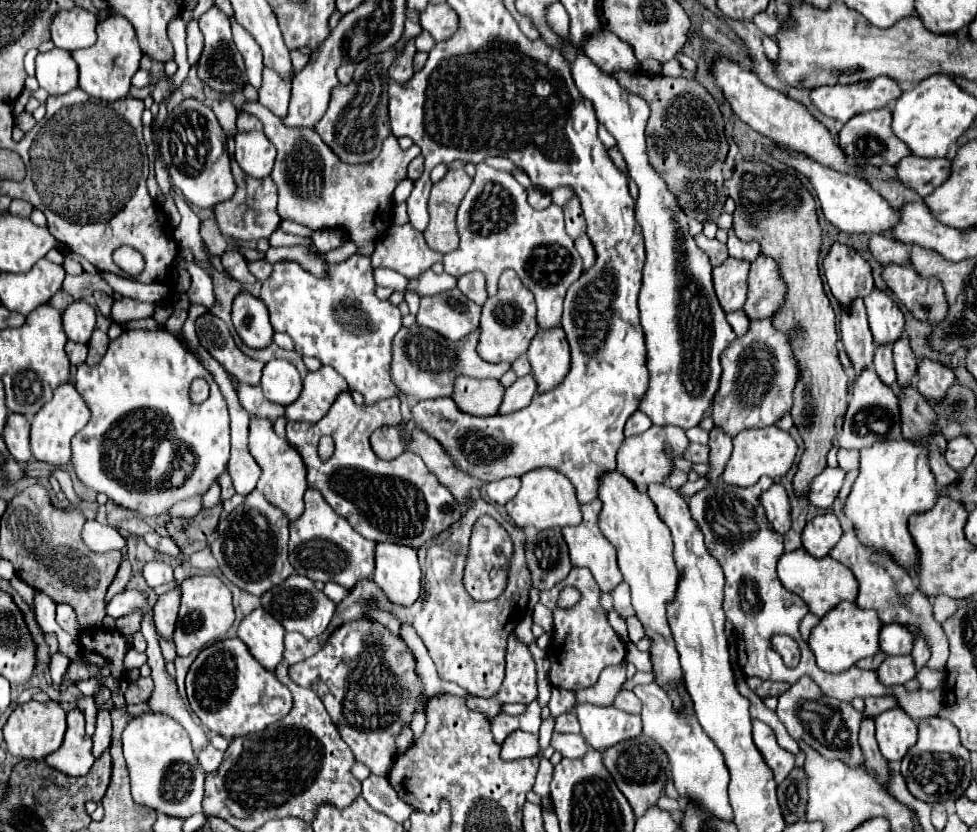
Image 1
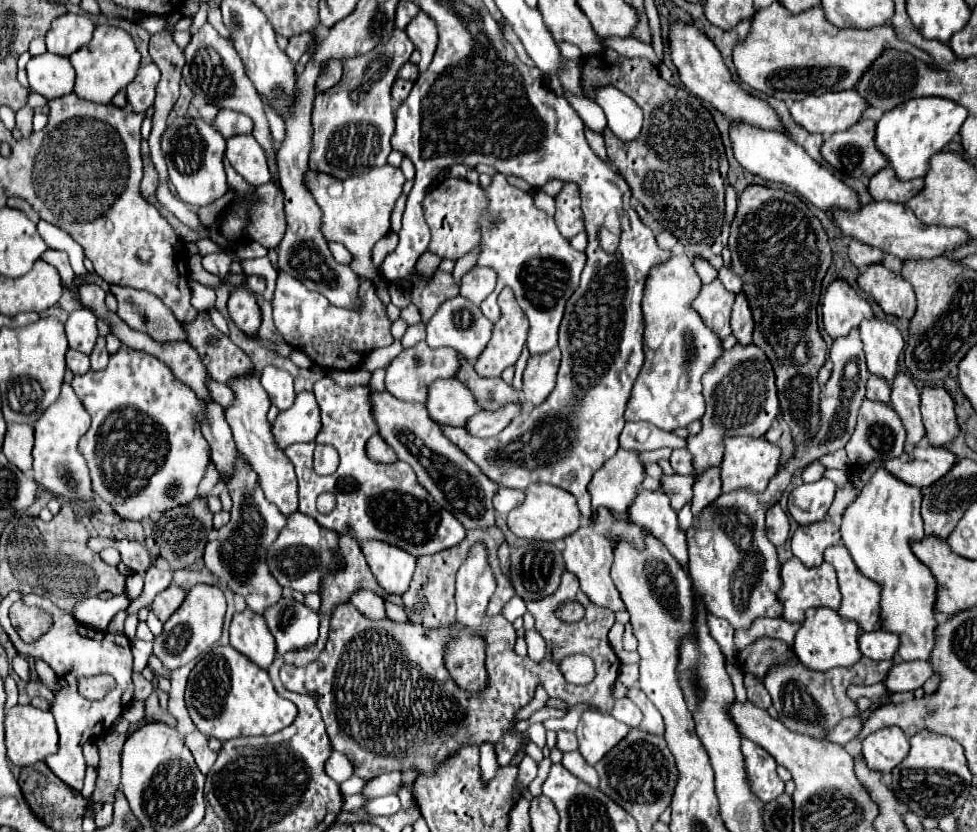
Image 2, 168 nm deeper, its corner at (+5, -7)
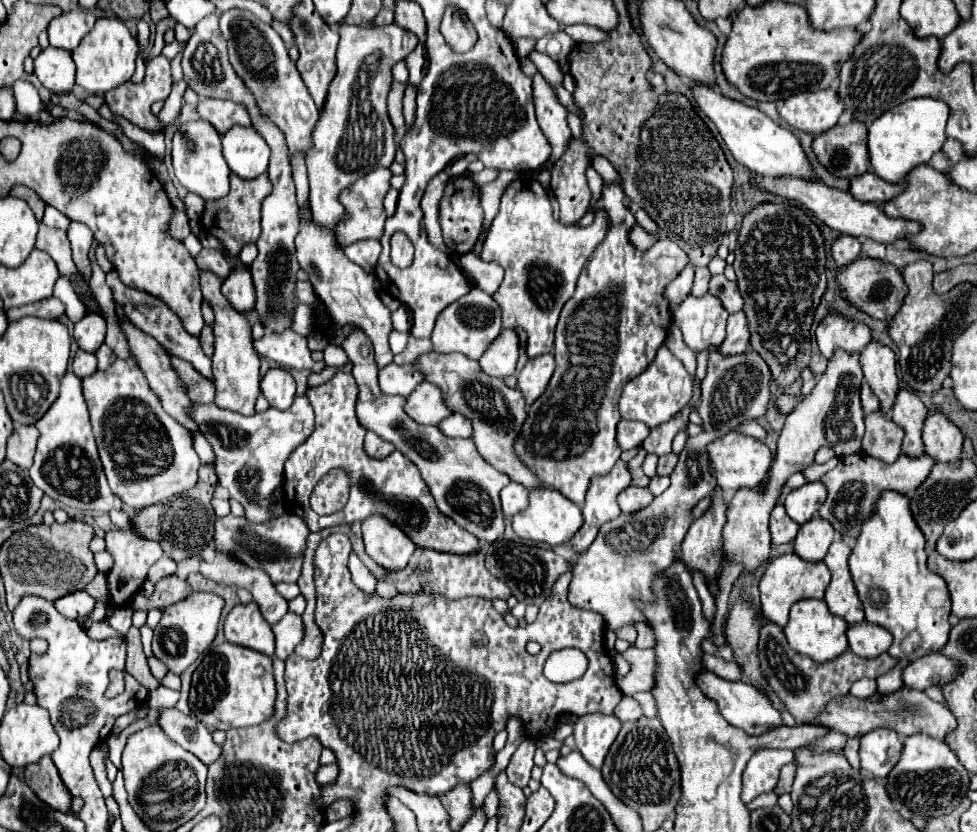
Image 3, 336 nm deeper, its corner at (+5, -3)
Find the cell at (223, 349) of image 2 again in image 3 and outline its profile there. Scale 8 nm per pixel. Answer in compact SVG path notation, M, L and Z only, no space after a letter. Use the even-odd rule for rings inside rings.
M205 325L199 339L201 339L201 347L203 347L205 355L213 357L213 325Z

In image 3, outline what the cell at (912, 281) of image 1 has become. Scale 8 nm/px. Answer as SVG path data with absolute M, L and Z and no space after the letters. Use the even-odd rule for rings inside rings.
M857 259L851 265L847 265L837 281L843 287L843 297L849 299L851 303L855 303L857 307L861 307L865 313L869 313L875 319L883 319L883 321L891 321L895 317L895 313L899 311L905 295L907 295L907 285L901 277L901 273L897 269L893 269L893 265L889 265L887 261L881 259Z

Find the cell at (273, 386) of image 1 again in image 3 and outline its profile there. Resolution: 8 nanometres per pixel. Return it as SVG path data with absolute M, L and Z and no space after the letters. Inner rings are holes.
M281 367L269 369L261 377L261 393L265 395L271 407L287 409L291 407L295 397L295 381L287 369L281 369Z

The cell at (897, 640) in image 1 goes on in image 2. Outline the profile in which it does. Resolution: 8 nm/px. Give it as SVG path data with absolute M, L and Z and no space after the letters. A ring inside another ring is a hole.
M877 629L871 633L863 633L859 637L859 645L861 645L861 653L869 659L875 659L875 661L893 659L899 647L899 637L885 629Z

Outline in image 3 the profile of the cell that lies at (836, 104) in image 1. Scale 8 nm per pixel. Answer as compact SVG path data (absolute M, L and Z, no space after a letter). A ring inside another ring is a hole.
M829 87L823 91L805 91L797 93L783 101L779 115L787 121L789 127L801 129L807 133L823 133L837 125L845 103L841 101L837 89Z

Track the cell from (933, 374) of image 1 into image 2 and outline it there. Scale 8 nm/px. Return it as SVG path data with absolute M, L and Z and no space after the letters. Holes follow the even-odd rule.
M925 387L921 393L921 413L927 431L925 437L933 447L945 447L959 435L953 401L945 389Z

